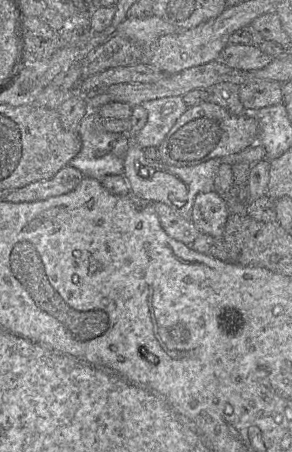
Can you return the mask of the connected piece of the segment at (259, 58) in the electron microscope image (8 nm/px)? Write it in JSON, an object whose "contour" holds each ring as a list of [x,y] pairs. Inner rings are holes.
{"contour":[[[228,44],[216,61],[233,69],[251,71],[262,69],[273,60],[258,46]]]}

